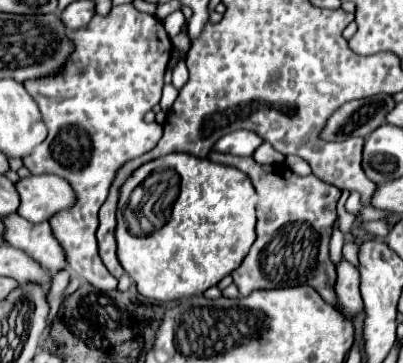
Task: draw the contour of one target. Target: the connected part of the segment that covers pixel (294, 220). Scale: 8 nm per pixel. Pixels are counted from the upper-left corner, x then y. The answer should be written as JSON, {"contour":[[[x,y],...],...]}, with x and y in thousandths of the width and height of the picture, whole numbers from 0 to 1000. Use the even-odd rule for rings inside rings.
{"contour":[[[524,416],[519,433],[533,449],[588,460],[613,477],[638,521],[638,658],[603,713],[603,725],[573,752],[578,780],[608,818],[633,796],[692,796],[692,791],[777,791],[811,835],[836,840],[831,818],[831,730],[816,708],[821,631],[836,603],[831,565],[846,526],[816,504],[801,504],[782,482],[747,488],[707,455],[643,455],[628,433],[588,433]]]}

